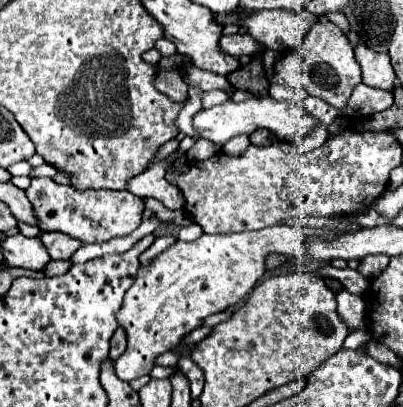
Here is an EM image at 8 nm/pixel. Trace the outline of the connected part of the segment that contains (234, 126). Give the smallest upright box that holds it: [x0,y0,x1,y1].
[194,95,318,147]

